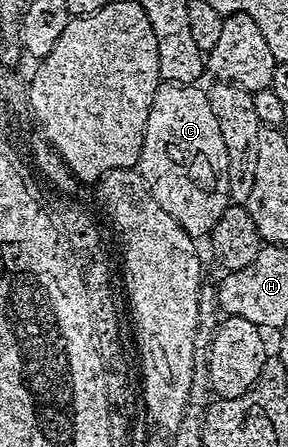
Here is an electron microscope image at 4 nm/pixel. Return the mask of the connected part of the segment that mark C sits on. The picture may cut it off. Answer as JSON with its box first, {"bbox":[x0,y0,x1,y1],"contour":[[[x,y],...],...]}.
{"bbox":[137,82,231,237],"contour":[[[159,82],[158,88],[156,89],[156,97],[148,115],[148,125],[144,133],[142,152],[138,158],[137,165],[137,170],[141,171],[142,180],[148,185],[152,197],[156,197],[156,201],[160,201],[160,209],[165,209],[191,237],[199,237],[198,235],[202,235],[202,237],[209,236],[210,230],[224,217],[227,207],[231,206],[230,190],[228,189],[228,149],[224,145],[223,135],[220,134],[220,121],[216,121],[216,113],[212,113],[210,96],[205,90],[201,91],[200,88],[201,86],[191,85],[189,83]]]}

